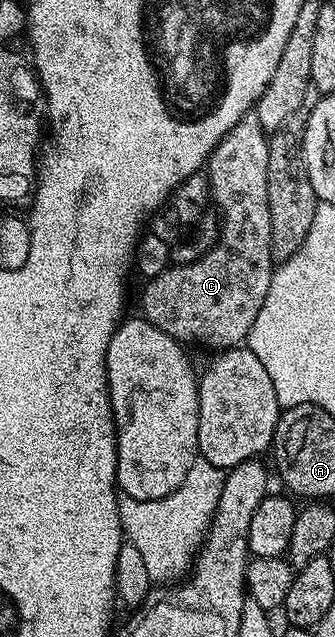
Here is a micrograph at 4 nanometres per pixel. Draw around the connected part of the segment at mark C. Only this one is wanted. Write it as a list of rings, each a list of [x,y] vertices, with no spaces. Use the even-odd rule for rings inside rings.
[[[250,111],[246,113],[238,123],[235,124],[234,127],[231,128],[227,134],[222,137],[222,139],[216,144],[216,148],[214,151],[208,155],[207,161],[206,161],[206,175],[208,178],[208,191],[210,193],[210,200],[213,205],[216,204],[218,207],[221,208],[222,211],[224,211],[224,220],[222,216],[222,223],[219,225],[218,228],[218,235],[216,237],[216,245],[213,246],[205,256],[200,256],[195,260],[194,262],[190,262],[189,264],[172,264],[170,267],[168,267],[167,270],[165,270],[162,274],[158,274],[157,276],[151,277],[147,281],[148,284],[144,288],[144,293],[140,296],[140,304],[144,309],[142,309],[142,315],[144,319],[151,322],[154,326],[158,326],[158,330],[162,330],[166,334],[170,334],[170,338],[174,338],[175,340],[180,341],[181,344],[185,346],[191,346],[191,344],[205,344],[208,348],[216,348],[212,350],[223,350],[226,348],[235,348],[237,346],[243,345],[245,341],[248,339],[248,335],[250,334],[250,330],[254,326],[254,318],[258,318],[258,310],[262,310],[262,302],[266,302],[266,290],[270,290],[270,282],[272,281],[272,274],[274,271],[274,261],[272,259],[272,231],[270,230],[270,202],[268,201],[268,142],[269,142],[270,136],[269,133],[264,131],[264,127],[262,126],[262,122],[258,122],[258,118],[256,117],[255,111]]]

